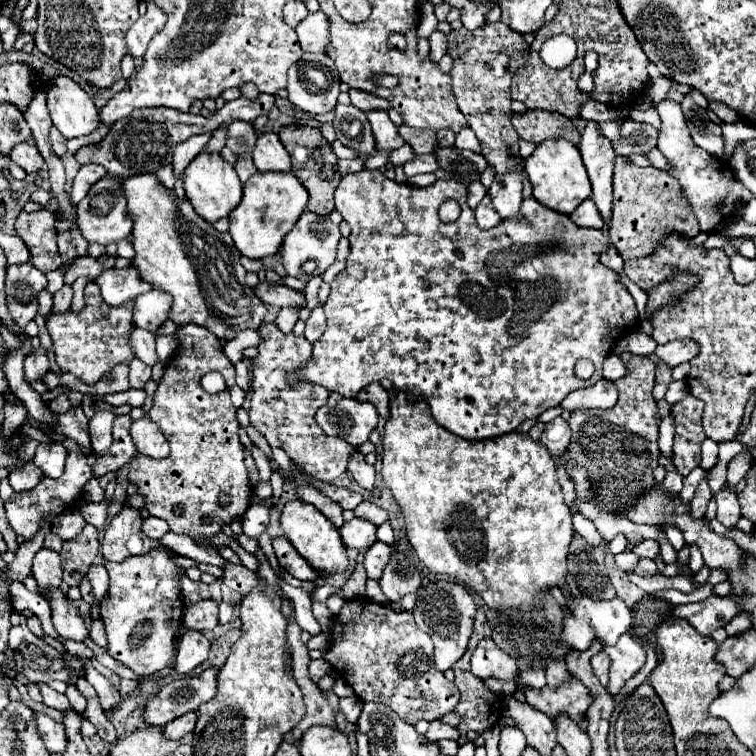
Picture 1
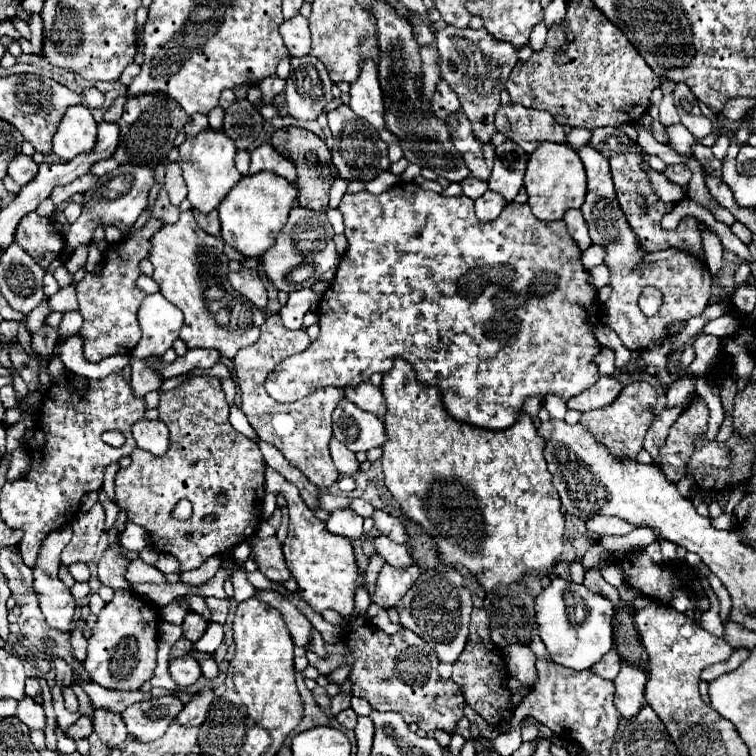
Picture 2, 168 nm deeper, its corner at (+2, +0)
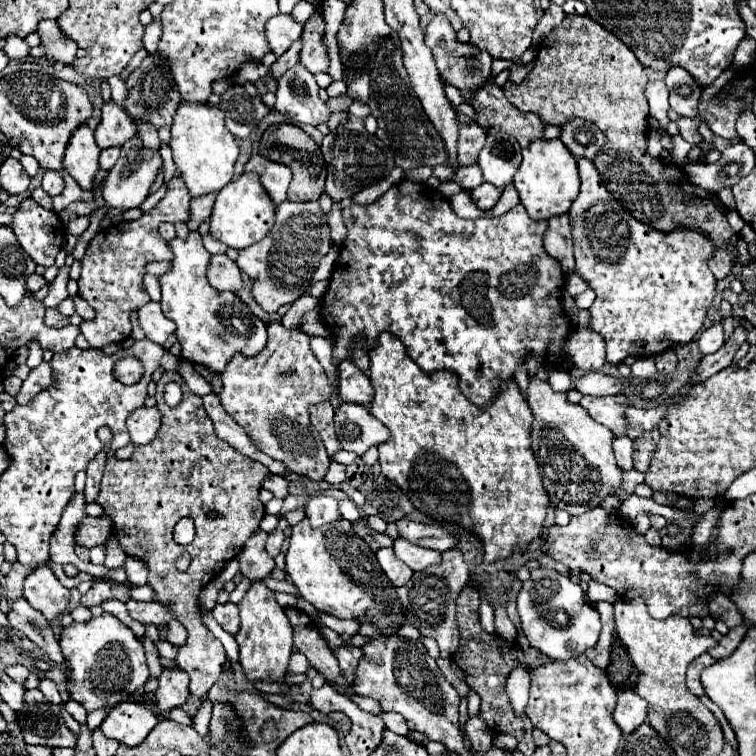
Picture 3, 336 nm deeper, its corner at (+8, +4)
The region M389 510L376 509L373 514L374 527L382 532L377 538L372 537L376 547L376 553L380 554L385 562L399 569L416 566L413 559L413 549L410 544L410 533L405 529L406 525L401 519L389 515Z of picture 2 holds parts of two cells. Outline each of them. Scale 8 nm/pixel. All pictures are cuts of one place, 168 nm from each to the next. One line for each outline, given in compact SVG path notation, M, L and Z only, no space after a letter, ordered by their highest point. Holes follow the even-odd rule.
M376 509L373 514L374 527L378 528L382 535L386 535L388 539L394 541L394 543L404 544L410 542L410 533L407 529L405 529L406 525L401 519L397 519L397 517L393 517L393 515L389 515L389 513L393 513L389 510L380 510Z
M386 535L372 537L372 541L376 547L376 553L380 554L385 562L389 563L392 567L399 569L416 566L417 561L413 559L413 549L410 542L399 544L394 543L388 539Z

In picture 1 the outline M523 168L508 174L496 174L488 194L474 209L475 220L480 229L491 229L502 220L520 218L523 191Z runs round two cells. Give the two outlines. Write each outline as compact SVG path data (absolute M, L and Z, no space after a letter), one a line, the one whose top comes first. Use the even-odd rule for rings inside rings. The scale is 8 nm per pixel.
M523 168L508 174L496 174L488 195L492 199L493 208L501 216L501 220L517 220L520 218L523 191Z
M488 194L481 200L478 207L474 209L474 212L475 220L480 229L488 230L495 228L502 221L501 216L493 208L492 199Z

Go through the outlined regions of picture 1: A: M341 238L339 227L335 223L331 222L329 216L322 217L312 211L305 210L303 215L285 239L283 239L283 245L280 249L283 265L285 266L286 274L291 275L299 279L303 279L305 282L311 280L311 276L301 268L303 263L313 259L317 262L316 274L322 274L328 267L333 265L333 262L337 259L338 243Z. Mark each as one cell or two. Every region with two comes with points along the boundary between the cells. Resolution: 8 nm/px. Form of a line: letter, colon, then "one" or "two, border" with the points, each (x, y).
A: one

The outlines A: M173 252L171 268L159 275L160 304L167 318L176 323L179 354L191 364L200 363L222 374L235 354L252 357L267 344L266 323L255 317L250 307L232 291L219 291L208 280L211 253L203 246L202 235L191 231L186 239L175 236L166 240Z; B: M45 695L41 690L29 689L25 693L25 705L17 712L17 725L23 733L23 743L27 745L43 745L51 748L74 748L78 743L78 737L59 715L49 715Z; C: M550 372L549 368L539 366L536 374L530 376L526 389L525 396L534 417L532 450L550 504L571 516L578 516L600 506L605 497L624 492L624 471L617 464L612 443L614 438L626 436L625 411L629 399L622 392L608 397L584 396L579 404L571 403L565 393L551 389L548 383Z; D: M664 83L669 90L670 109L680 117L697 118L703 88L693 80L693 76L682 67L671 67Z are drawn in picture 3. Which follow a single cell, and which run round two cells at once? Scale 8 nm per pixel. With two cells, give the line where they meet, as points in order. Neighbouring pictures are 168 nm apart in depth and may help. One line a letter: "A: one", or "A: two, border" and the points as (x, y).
A: one
B: one
C: two, border (579, 404), (595, 420), (604, 424), (614, 437)
D: one

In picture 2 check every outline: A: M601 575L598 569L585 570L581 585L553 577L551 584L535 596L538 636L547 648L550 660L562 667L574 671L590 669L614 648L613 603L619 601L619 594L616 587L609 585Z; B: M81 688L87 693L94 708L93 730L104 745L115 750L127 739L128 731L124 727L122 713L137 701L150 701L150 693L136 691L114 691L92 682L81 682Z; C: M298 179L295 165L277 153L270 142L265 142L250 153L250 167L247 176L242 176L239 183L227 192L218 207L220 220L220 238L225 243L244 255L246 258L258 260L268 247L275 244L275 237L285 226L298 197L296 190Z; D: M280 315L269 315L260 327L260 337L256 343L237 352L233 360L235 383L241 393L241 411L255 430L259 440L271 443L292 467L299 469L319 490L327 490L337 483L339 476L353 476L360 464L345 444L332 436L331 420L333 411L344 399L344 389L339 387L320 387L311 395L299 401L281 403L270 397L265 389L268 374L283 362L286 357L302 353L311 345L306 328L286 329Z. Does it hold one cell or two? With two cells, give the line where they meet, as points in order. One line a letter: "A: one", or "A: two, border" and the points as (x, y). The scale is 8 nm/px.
A: two, border (582, 585), (598, 593), (613, 602)
B: two, border (94, 710), (102, 708), (121, 714)
C: two, border (248, 174), (270, 171), (295, 184)
D: two, border (332, 436), (328, 441), (328, 451), (335, 469), (340, 474)

